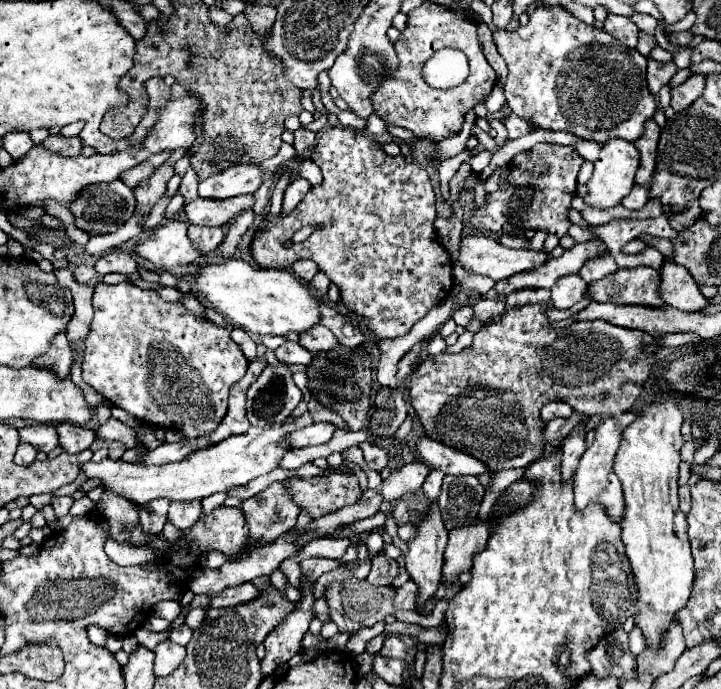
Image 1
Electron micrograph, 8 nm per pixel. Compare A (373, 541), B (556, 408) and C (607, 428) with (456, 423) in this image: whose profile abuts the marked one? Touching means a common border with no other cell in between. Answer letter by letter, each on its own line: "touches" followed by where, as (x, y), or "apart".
A: apart
B: touches (554, 400)
C: touches (616, 415)

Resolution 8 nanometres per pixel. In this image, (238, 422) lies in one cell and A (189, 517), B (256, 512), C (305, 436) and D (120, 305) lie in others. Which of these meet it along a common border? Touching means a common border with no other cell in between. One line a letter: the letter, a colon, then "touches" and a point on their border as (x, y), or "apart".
A: apart
B: apart
C: apart
D: touches (228, 398)

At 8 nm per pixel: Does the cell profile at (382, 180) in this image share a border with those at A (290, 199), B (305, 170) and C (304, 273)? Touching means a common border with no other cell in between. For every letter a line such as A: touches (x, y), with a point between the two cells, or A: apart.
A: touches (297, 204)
B: touches (321, 175)
C: touches (307, 259)

